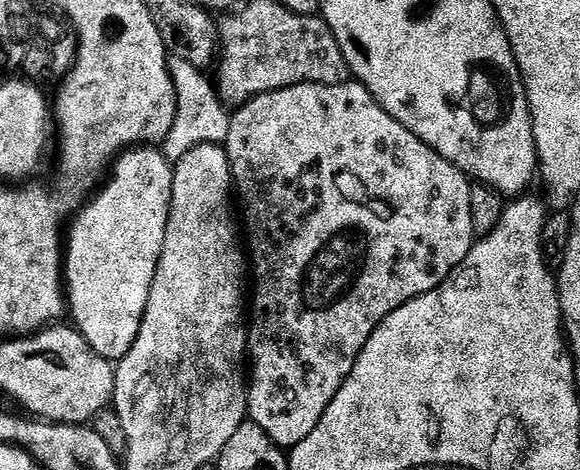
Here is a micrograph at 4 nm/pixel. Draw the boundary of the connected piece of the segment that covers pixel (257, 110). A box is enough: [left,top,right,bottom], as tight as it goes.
[223,79,475,451]

